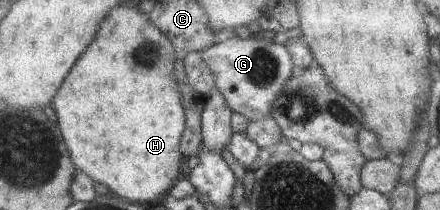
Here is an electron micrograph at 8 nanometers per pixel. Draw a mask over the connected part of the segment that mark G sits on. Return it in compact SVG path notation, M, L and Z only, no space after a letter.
M258 34L248 39L235 35L229 41L202 47L199 52L214 73L216 88L222 91L233 113L244 115L249 123L272 118L274 103L295 71L286 45L274 41L271 34Z

